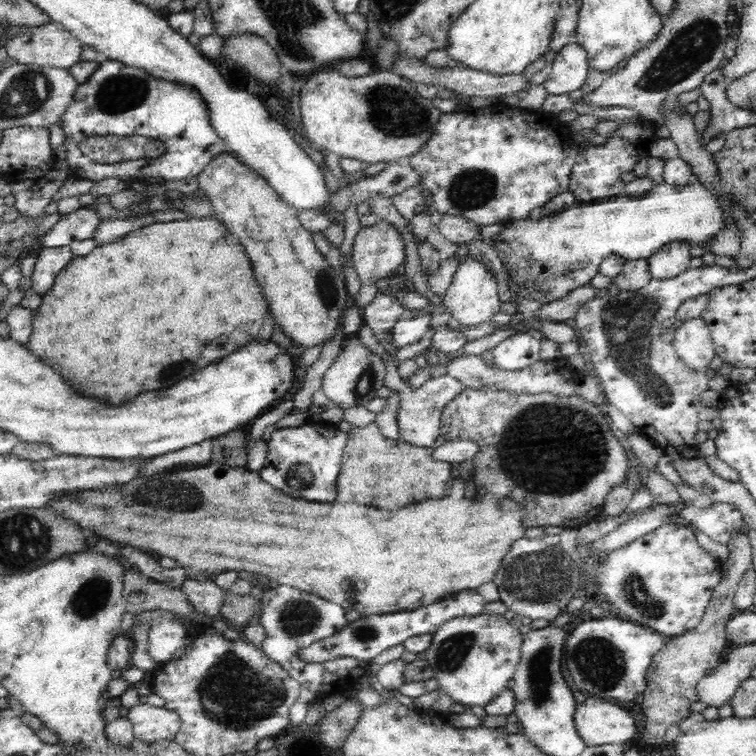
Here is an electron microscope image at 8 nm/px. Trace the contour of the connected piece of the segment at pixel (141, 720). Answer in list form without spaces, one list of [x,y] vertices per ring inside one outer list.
[[[137,703],[128,710],[127,719],[133,724],[133,735],[147,742],[175,740],[181,727],[179,713],[164,707]]]

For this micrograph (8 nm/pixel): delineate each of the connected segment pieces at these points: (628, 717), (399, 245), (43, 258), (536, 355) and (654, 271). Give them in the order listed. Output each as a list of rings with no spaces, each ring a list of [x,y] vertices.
[[[588,698],[578,703],[573,713],[577,734],[587,747],[616,744],[636,736],[636,720],[632,714],[616,704]]]
[[[380,220],[376,224],[367,227],[360,227],[359,232],[354,238],[352,246],[351,261],[358,273],[361,284],[360,293],[356,296],[354,304],[363,309],[367,304],[372,302],[378,295],[375,282],[394,274],[403,268],[404,260],[404,242],[399,230],[386,220]]]
[[[69,246],[62,248],[41,247],[31,274],[30,290],[43,296],[52,288],[56,276],[72,262],[73,257]]]
[[[520,331],[493,348],[493,362],[504,370],[522,370],[540,360],[540,349],[540,341]]]
[[[672,240],[670,244],[664,244],[647,258],[651,278],[673,277],[688,270],[692,260],[690,248],[692,244],[688,240]]]

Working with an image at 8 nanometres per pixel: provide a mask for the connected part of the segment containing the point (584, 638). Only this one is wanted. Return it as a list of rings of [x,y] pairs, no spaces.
[[[591,619],[578,624],[566,638],[566,668],[580,690],[598,698],[616,698],[630,702],[646,690],[646,672],[656,652],[664,647],[664,638],[651,629],[626,619]]]

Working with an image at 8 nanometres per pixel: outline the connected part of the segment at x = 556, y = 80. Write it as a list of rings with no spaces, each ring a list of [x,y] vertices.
[[[568,44],[557,52],[548,79],[543,83],[548,95],[568,95],[581,90],[588,76],[588,56],[580,44]]]

